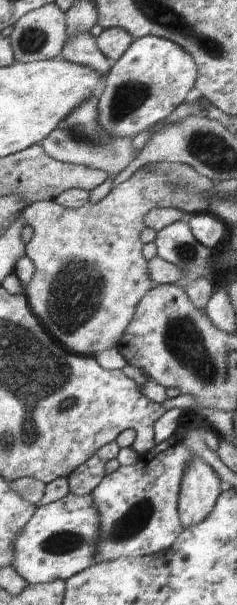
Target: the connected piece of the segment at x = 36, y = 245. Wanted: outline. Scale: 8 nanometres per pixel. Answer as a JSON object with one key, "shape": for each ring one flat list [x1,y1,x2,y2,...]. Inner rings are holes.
{"shape":[[160,161,151,163,149,169,138,169,127,180,118,184,113,188,104,198,98,202,88,201,80,208,66,208,60,206,55,200,51,201,34,201,24,208,22,214,25,219,25,224,30,226,33,230,33,237,30,242,25,246,25,254,34,263,35,269,33,277,30,282,24,287,24,292,28,299,29,307,32,312,37,316,43,328,56,340,64,349,76,353,77,355,93,357,107,348,116,346,120,340,124,329,132,320,135,313,136,305,140,299,153,287,152,279,149,277,147,264,148,261,144,260,142,249,145,245,141,241,141,232,145,229,143,221,144,215,148,214,153,208,175,208,184,211,191,215,208,212,209,201,211,200,210,194,213,190,213,181,205,176,202,176,195,168,190,165,182,163,169,163]]}

